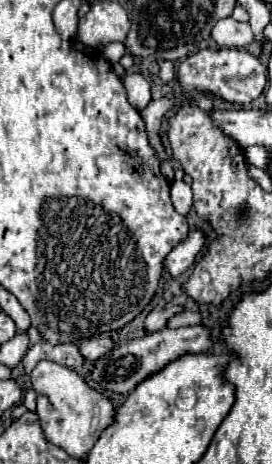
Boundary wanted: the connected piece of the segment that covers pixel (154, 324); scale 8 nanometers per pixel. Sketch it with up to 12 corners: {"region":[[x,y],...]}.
{"region":[[178,305],[162,311],[150,311],[144,329],[156,333],[172,315],[180,313]]}

